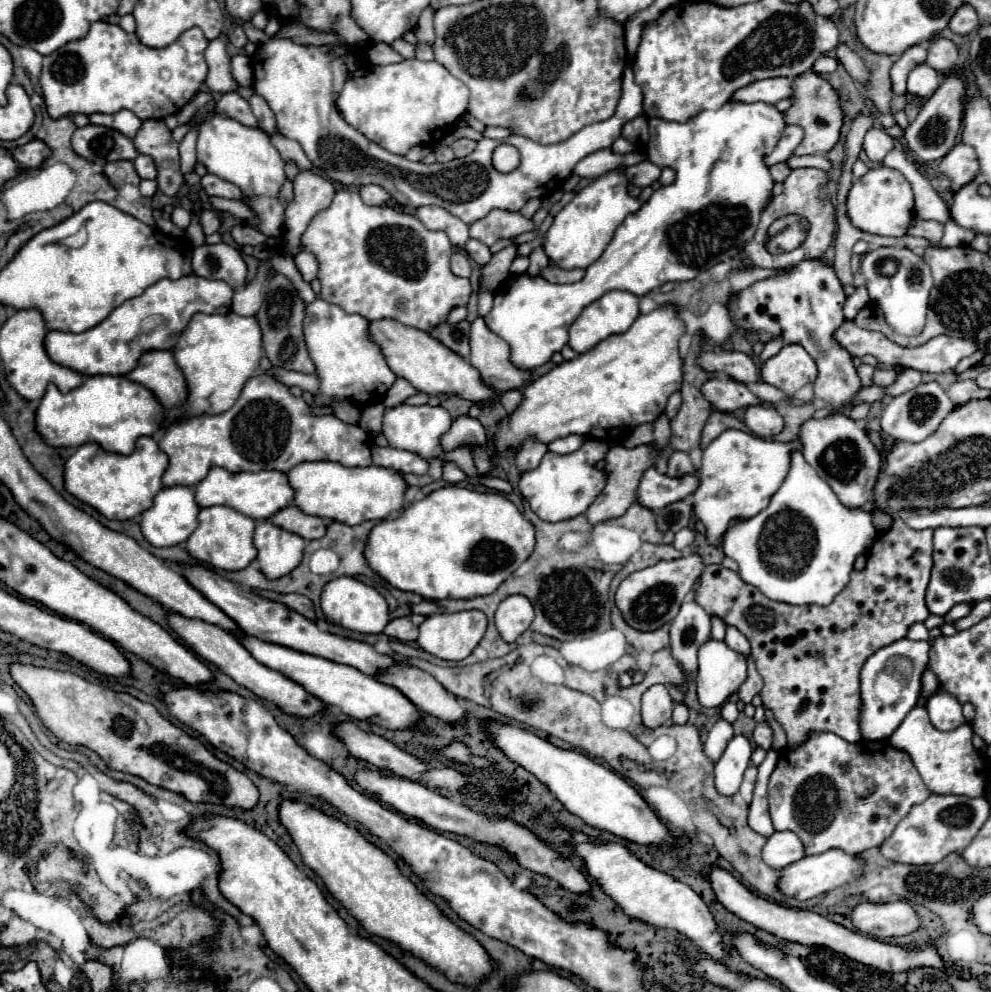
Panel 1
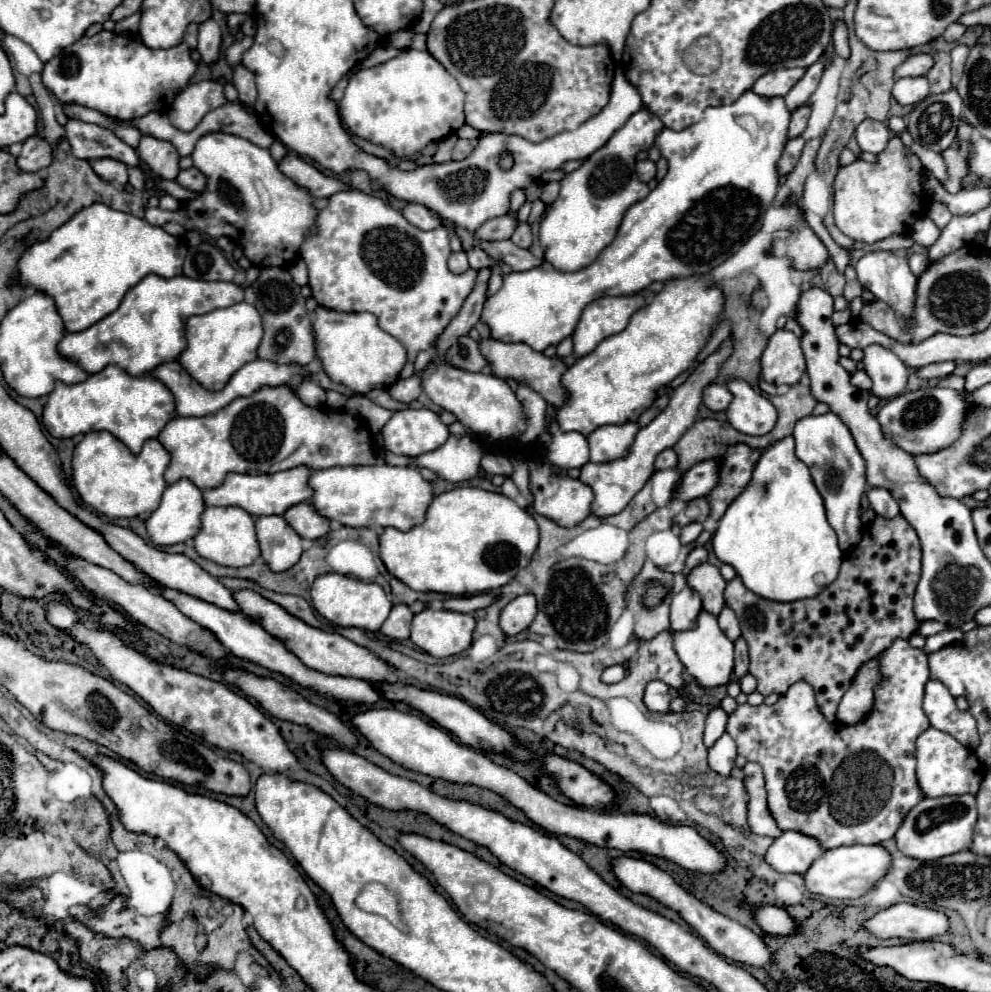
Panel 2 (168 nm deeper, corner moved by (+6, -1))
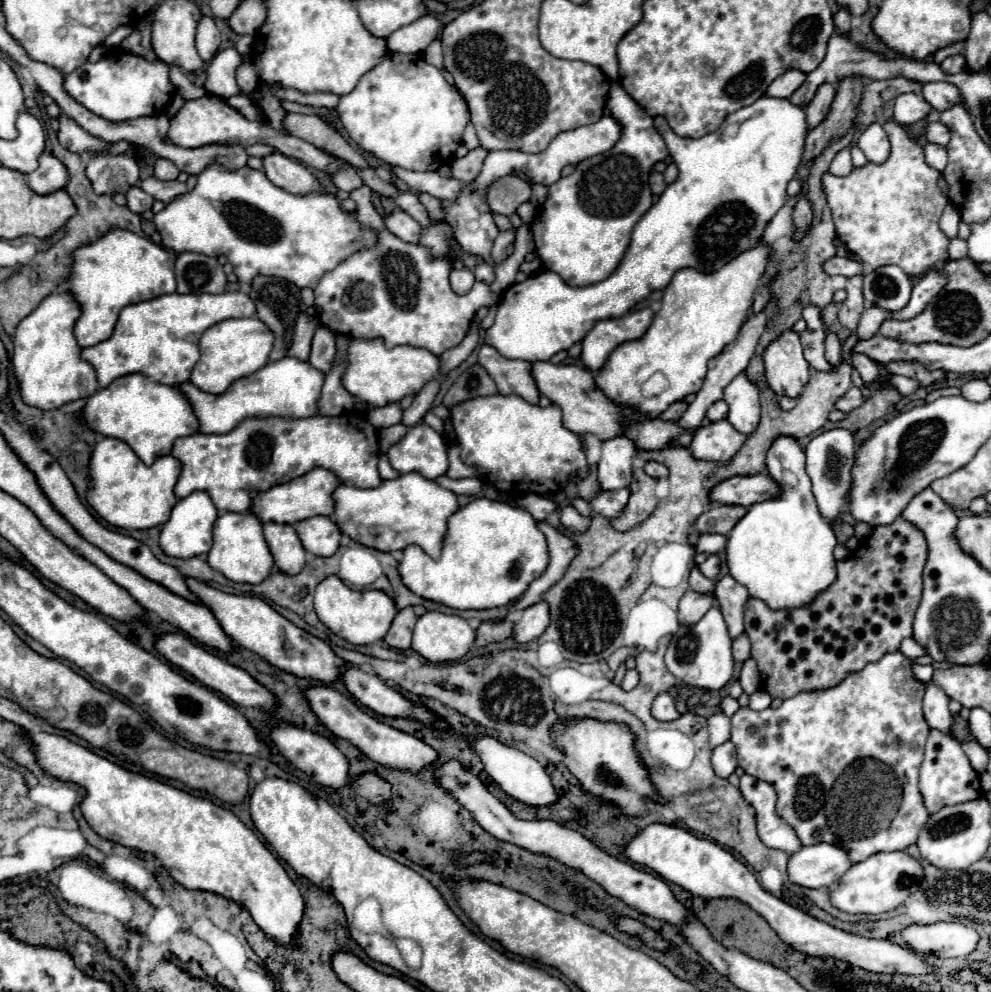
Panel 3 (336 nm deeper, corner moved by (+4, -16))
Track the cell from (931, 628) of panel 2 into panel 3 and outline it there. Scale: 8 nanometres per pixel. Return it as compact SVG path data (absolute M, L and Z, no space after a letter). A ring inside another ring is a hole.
M904 638L898 650L900 650L904 656L908 656L910 660L914 660L914 658L918 658L918 656L924 656L924 654L926 654L926 652L924 652L924 648L922 648L914 638Z

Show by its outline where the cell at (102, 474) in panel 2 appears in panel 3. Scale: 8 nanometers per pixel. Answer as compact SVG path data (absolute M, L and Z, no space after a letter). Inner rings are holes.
M102 438L90 458L92 488L88 490L88 502L106 522L124 530L146 530L166 524L178 502L174 484L180 470L182 464L174 456L162 456L156 464L146 466L126 442L118 438Z

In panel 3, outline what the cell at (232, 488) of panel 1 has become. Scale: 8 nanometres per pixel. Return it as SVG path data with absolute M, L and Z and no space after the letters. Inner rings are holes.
M314 468L312 472L286 482L278 484L276 488L270 488L268 492L262 492L256 496L256 504L252 504L252 512L262 520L262 522L280 522L280 524L294 524L312 516L332 516L334 512L334 498L332 492L340 486L342 482L336 478L334 472L328 472L324 468Z

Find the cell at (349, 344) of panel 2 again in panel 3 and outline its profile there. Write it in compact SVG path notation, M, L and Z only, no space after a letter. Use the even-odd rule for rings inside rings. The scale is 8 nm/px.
M356 340L348 348L348 368L344 372L344 388L370 406L386 406L400 402L408 394L418 394L422 386L440 376L440 356L416 346L386 348L382 340Z

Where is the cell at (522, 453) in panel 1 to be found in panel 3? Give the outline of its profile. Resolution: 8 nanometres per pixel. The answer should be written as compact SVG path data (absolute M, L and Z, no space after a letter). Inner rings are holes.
M484 344L478 350L478 364L492 376L500 394L516 394L530 404L538 404L540 394L532 378L530 362L504 358L496 348Z

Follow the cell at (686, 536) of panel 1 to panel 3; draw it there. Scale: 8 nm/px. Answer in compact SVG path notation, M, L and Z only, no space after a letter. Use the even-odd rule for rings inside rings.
M702 534L698 544L696 544L696 552L706 552L706 554L718 554L720 550L726 548L728 538L722 534Z

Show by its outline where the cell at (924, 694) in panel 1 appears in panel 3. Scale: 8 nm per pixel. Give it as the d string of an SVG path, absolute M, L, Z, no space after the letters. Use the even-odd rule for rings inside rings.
M894 652L894 654L880 658L878 662L868 664L860 672L848 674L840 684L836 684L832 688L798 692L796 696L784 700L780 708L766 708L760 712L750 710L750 708L740 708L732 716L732 738L730 740L736 744L738 764L744 768L744 772L774 786L774 790L778 794L776 812L796 830L796 834L804 846L812 846L812 844L820 844L820 842L836 844L848 852L852 862L862 862L872 854L906 850L908 846L916 844L918 834L930 816L924 808L924 802L922 802L922 796L918 790L918 770L924 760L924 744L926 744L926 738L930 732L930 726L926 724L924 714L922 714L922 696L924 696L924 684L918 682L912 674L912 660L908 660L902 652Z

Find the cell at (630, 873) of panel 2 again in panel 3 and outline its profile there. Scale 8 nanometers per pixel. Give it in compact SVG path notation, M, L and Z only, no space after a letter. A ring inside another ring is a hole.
M448 760L444 764L440 764L436 770L434 770L434 780L440 788L444 788L460 806L464 806L468 812L472 812L474 820L486 830L490 832L492 836L496 836L498 840L504 840L504 842L510 842L510 844L516 844L520 848L526 848L534 854L542 854L542 856L548 856L548 858L554 858L562 864L566 864L568 868L574 868L574 870L580 870L584 872L588 878L592 878L594 882L598 882L608 894L624 900L628 906L648 914L648 916L654 916L654 918L660 918L660 920L666 920L670 924L676 924L680 926L684 922L684 918L688 916L686 908L674 898L674 894L670 892L670 888L666 886L666 882L650 872L644 872L644 870L638 870L634 868L632 864L628 862L622 862L614 856L610 856L608 852L600 850L598 846L594 846L588 838L584 838L580 832L564 826L564 824L558 824L558 822L550 822L550 820L536 820L536 822L526 822L526 820L520 820L516 818L494 794L488 792L486 784L474 776L470 770L466 770L458 760Z

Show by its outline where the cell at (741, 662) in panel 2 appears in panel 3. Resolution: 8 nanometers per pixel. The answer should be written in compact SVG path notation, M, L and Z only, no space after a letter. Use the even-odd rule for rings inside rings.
M740 634L734 642L732 642L732 656L734 660L738 662L744 662L746 658L750 658L750 640L748 640L748 634Z

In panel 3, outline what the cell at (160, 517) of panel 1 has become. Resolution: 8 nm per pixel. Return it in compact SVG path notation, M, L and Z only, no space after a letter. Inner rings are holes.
M192 492L174 506L170 520L164 524L160 534L162 550L174 558L192 558L206 554L212 548L212 524L216 518L218 518L218 510L212 504L210 496L206 492Z

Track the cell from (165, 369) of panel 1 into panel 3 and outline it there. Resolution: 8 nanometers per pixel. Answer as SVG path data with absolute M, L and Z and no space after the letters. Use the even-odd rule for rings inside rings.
M284 358L284 360L276 360L276 362L268 362L264 368L260 368L258 372L250 374L250 376L244 376L240 380L236 380L226 392L222 394L210 394L210 392L204 392L200 388L196 388L194 384L186 382L180 386L180 390L188 396L188 400L192 402L194 406L194 414L198 416L200 420L200 432L204 434L224 434L224 432L230 432L232 428L236 428L242 420L250 418L250 416L256 416L256 418L310 418L318 412L318 398L320 398L320 390L322 390L322 384L324 384L324 372L320 372L318 368L314 368L310 362L302 362L302 360L296 360L296 358Z

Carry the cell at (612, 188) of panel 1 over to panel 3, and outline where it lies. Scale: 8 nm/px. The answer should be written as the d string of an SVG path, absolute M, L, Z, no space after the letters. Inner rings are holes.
M612 82L606 106L610 108L612 118L622 128L620 140L608 152L582 160L570 176L550 184L548 198L538 206L538 214L530 224L534 236L534 252L540 256L542 264L548 270L560 274L572 286L596 284L600 280L606 280L616 270L630 244L632 228L652 206L652 192L648 186L650 170L658 160L664 160L668 156L666 142L656 132L652 118L624 92L618 82Z

